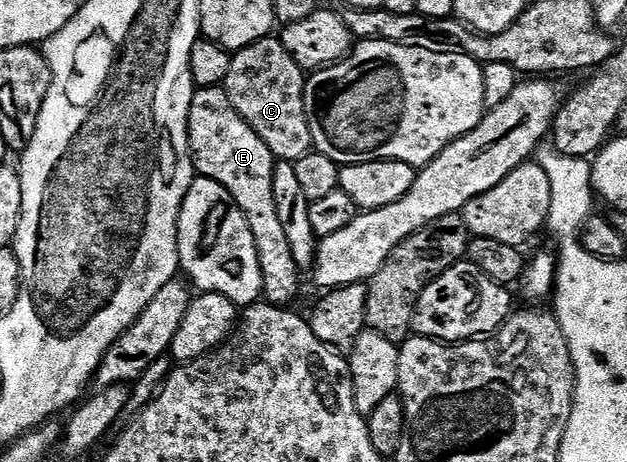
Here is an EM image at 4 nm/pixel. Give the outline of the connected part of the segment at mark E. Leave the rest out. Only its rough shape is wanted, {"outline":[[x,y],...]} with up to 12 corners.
{"outline":[[224,87],[197,88],[189,155],[243,210],[263,296],[301,284],[279,222],[275,157]]}

